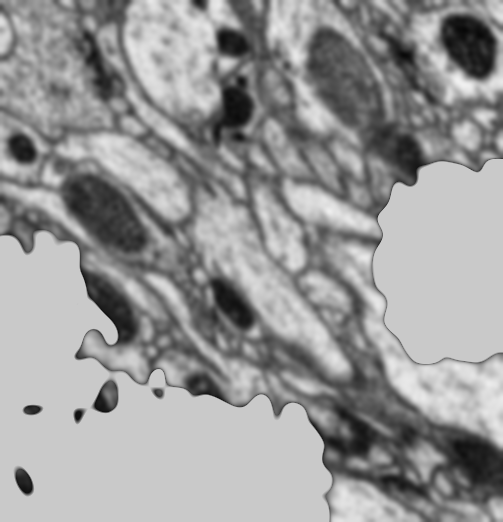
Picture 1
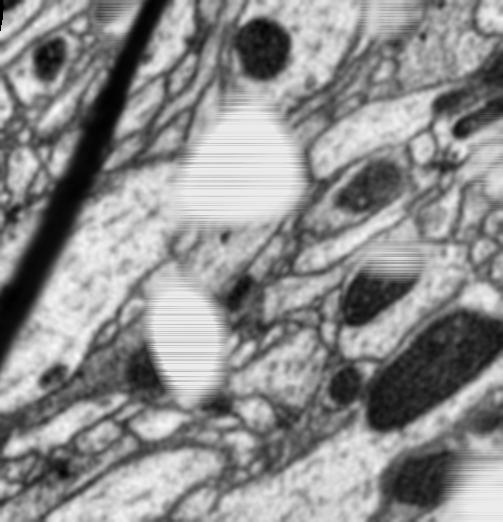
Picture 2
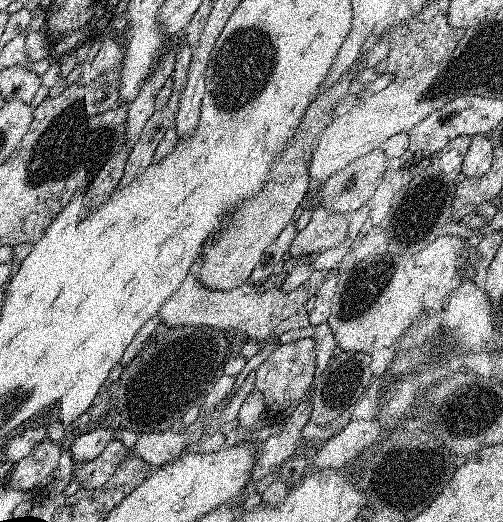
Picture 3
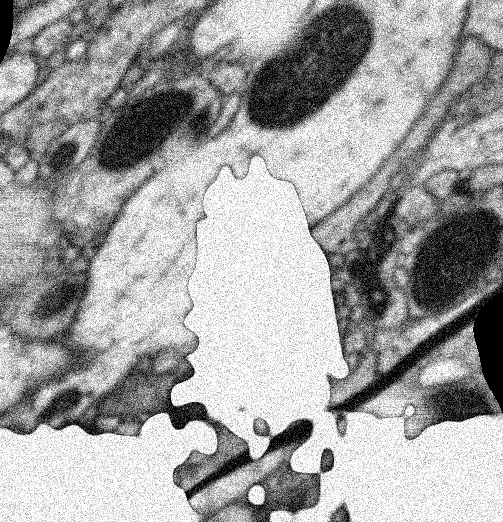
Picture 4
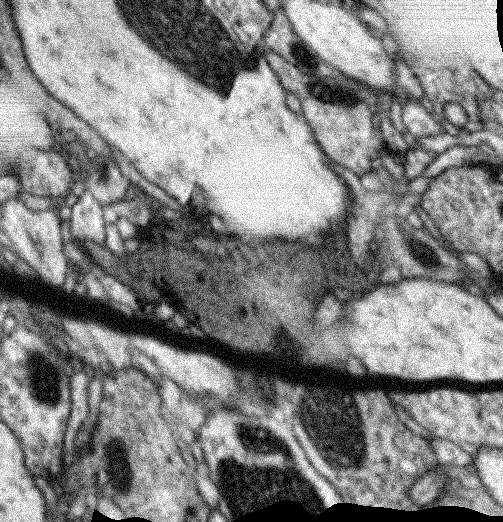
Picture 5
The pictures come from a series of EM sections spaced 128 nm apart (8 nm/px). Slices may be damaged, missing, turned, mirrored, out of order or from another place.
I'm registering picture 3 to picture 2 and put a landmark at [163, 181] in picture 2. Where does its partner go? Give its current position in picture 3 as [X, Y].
[166, 207]

